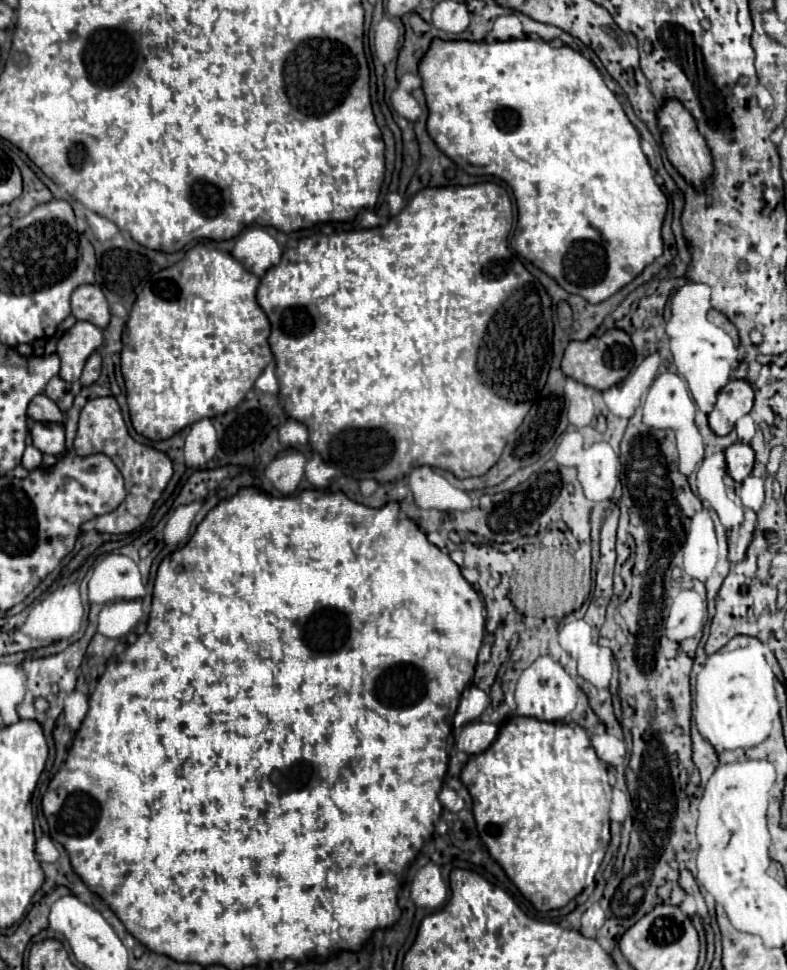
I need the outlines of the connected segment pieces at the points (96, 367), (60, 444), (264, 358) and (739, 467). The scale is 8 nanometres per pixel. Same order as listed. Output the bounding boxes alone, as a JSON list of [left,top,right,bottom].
[[80,352,102,386],[32,422,64,456],[122,244,272,440],[724,442,754,482]]

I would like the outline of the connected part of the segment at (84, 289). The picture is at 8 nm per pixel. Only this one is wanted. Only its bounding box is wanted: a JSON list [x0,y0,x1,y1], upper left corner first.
[72,284,110,328]

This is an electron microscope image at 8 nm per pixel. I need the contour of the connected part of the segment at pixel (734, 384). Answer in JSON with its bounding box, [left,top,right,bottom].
[708,380,754,436]

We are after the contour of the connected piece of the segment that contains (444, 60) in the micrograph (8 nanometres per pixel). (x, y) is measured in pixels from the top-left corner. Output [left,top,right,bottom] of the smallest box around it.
[420,38,668,304]

